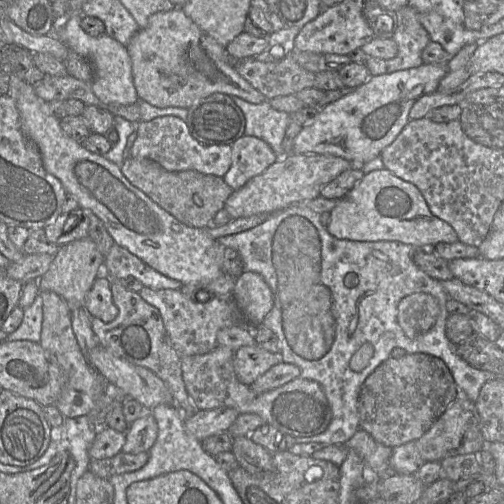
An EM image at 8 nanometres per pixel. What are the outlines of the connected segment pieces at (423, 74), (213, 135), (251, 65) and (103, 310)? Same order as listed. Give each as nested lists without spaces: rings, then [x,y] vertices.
[[[423,63],[419,67],[371,76],[367,82],[354,88],[339,100],[326,105],[316,118],[306,122],[294,139],[291,153],[337,156],[348,160],[352,168],[361,170],[364,163],[378,157],[381,151],[395,140],[410,121],[409,112],[413,104],[423,95],[434,93],[447,70],[447,63]]]
[[[211,94],[196,101],[187,110],[185,122],[189,131],[205,146],[231,146],[244,135],[245,116],[227,94]]]
[[[291,56],[277,62],[262,62],[248,57],[234,59],[235,69],[251,86],[263,94],[266,100],[278,96],[295,95],[305,88],[314,88],[315,73],[301,67]]]
[[[101,274],[88,292],[84,308],[89,316],[105,323],[112,322],[118,315],[118,308],[112,300],[111,279]]]

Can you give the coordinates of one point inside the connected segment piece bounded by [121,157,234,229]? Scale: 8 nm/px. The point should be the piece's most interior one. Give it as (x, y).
(193, 198)

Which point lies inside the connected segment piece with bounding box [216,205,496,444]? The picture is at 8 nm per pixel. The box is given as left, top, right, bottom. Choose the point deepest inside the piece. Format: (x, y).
(330, 296)

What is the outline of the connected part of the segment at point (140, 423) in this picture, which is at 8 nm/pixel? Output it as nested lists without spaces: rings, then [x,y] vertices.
[[[146,411],[140,418],[128,425],[125,434],[126,441],[122,452],[129,454],[148,452],[158,435],[158,426],[152,413]]]

